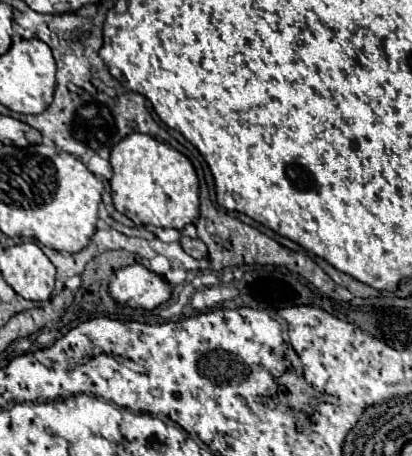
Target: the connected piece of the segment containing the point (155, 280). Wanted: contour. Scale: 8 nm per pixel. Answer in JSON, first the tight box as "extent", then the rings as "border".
{"extent":[110,264,172,310],"border":[[[142,264],[120,268],[110,282],[110,294],[118,304],[152,310],[172,296],[172,286],[160,274],[154,274]]]}

